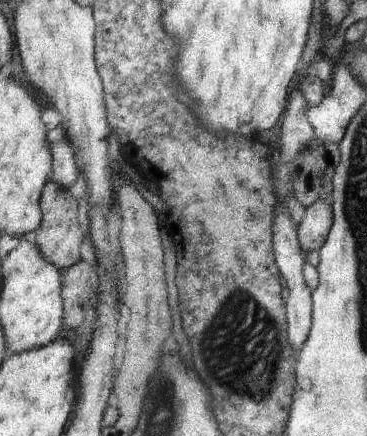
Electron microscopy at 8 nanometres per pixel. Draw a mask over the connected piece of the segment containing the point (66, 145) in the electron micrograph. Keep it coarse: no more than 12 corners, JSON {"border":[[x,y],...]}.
{"border":[[61,126],[45,132],[52,154],[49,181],[69,190],[81,176]]}

